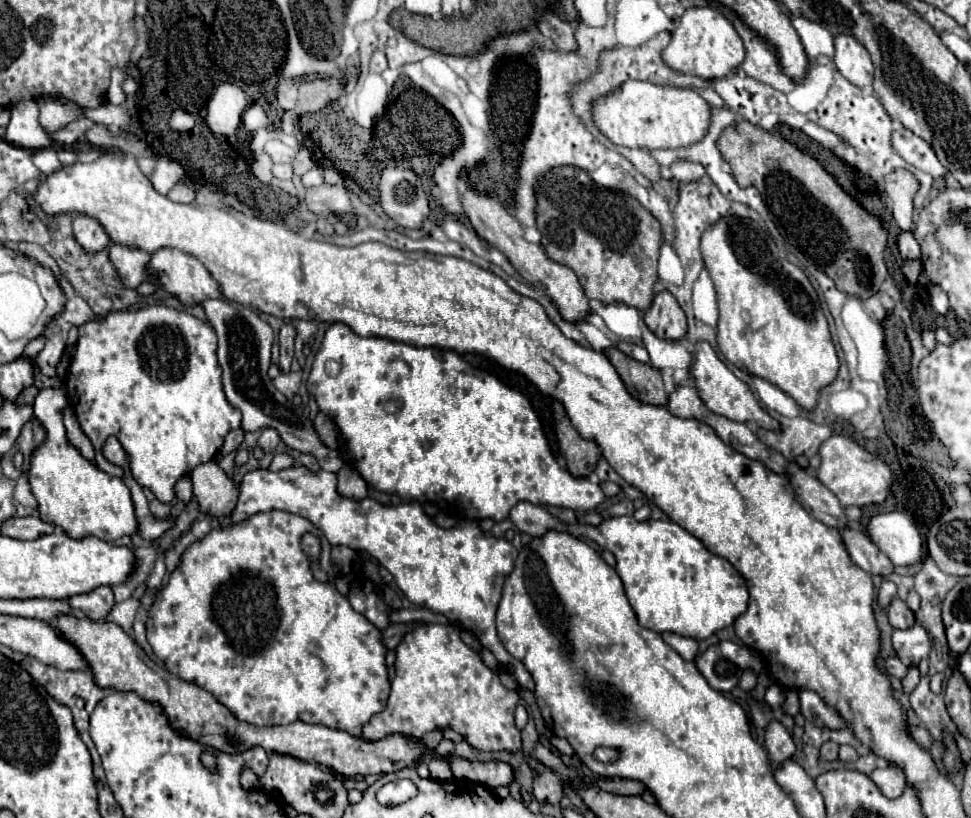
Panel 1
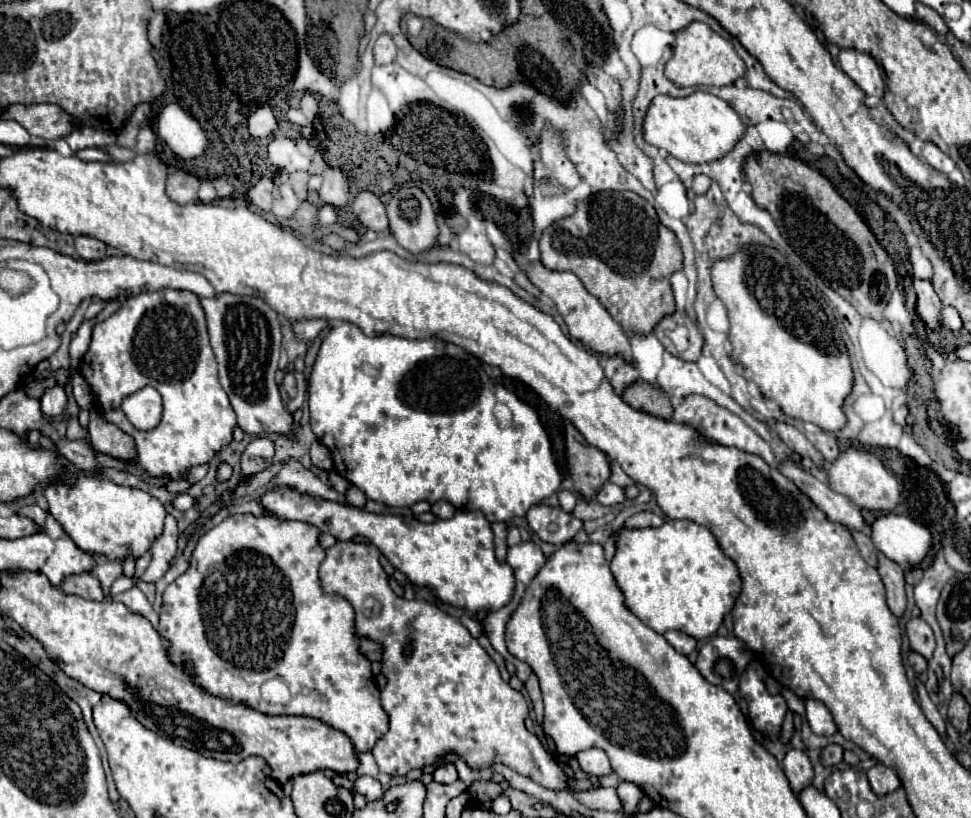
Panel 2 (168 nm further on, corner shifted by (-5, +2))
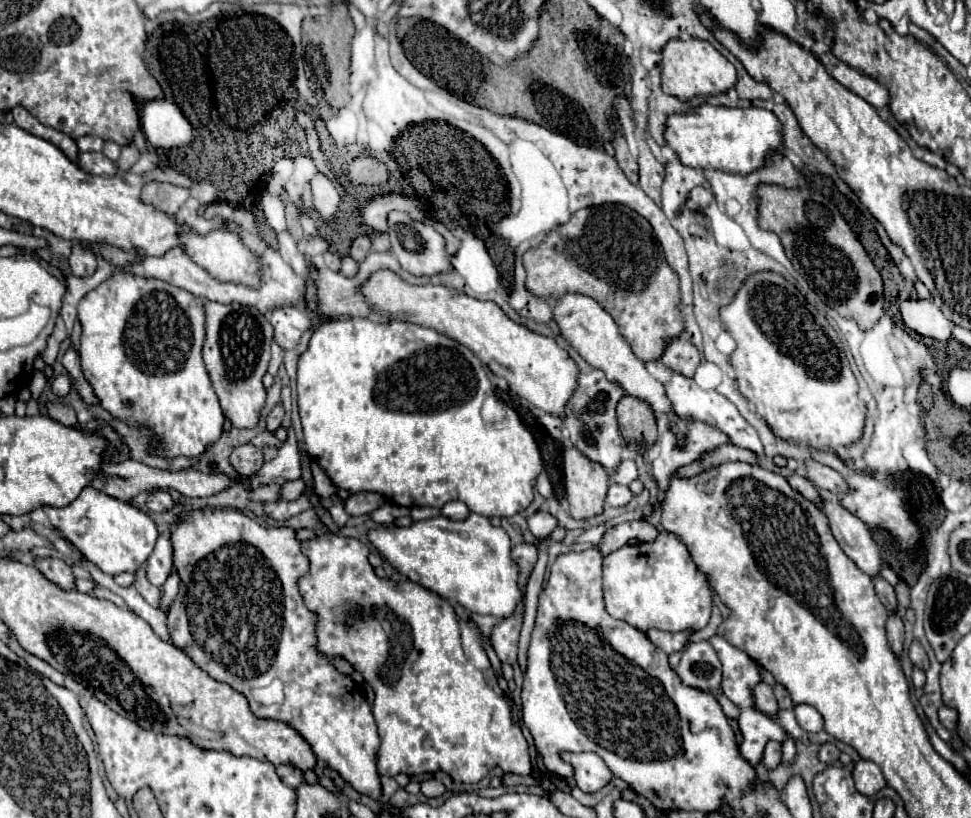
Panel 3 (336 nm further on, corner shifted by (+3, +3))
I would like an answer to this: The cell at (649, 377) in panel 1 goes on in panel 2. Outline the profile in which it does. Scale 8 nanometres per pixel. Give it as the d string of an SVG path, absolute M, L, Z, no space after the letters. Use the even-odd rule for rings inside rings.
M636 382L632 384L626 392L624 392L624 402L628 406L632 406L634 410L640 410L640 412L646 412L646 414L652 414L656 418L662 418L662 420L670 420L672 418L672 406L668 402L668 396L660 390L660 388L654 388L646 382Z

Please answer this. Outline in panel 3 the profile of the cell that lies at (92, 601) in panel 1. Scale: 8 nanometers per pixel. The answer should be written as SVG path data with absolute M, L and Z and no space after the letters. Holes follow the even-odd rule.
M36 559L38 571L64 591L76 591L76 577L62 559Z

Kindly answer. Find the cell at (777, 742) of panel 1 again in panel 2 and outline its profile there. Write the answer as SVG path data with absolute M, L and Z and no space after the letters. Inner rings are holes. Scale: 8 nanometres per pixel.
M788 750L782 766L794 794L800 794L804 788L812 786L814 770L808 756L802 750Z

